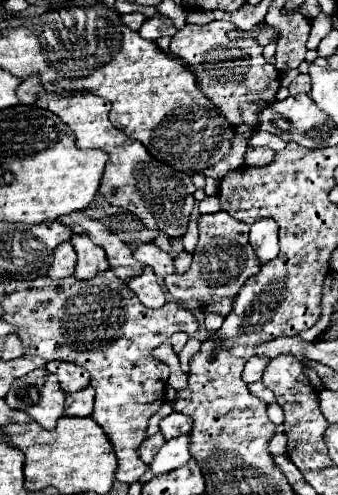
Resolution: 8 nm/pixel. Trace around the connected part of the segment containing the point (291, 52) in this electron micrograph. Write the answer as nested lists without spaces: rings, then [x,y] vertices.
[[[291,16],[289,20],[281,20],[279,30],[279,42],[277,42],[277,52],[275,52],[275,66],[283,74],[287,70],[299,68],[299,64],[305,60],[307,48],[307,36],[311,30],[309,18]]]

